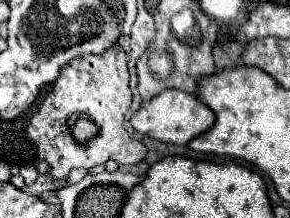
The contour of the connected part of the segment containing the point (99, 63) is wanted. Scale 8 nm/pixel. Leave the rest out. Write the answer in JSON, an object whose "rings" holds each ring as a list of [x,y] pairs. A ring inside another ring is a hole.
{"rings":[[[116,44],[108,50],[104,50],[104,54],[100,54],[100,56],[86,54],[86,56],[80,56],[76,60],[70,60],[60,70],[60,76],[58,76],[58,80],[54,82],[54,88],[52,88],[52,98],[46,98],[42,102],[42,106],[38,108],[38,112],[30,118],[30,124],[26,128],[26,138],[36,146],[38,158],[50,164],[50,176],[52,178],[66,178],[70,174],[70,170],[74,170],[74,168],[88,168],[90,170],[98,164],[104,164],[106,160],[116,160],[120,166],[138,164],[146,156],[146,146],[142,142],[134,140],[124,128],[124,114],[130,108],[130,104],[132,104],[132,92],[128,88],[128,56]],[[74,112],[88,114],[92,118],[92,122],[98,126],[98,136],[94,136],[86,144],[76,144],[76,140],[70,134],[68,118]]]}

